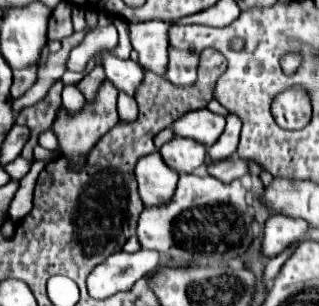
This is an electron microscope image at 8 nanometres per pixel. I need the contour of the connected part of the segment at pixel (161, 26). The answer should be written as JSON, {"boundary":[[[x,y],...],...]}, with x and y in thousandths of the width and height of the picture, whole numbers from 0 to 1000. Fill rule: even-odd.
{"boundary":[[[458,65],[455,72],[401,72],[401,118],[420,163],[439,176],[439,216],[520,248],[527,229],[527,98],[539,72]]]}

